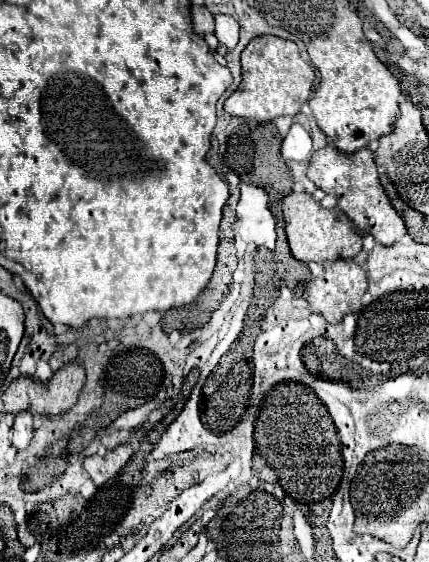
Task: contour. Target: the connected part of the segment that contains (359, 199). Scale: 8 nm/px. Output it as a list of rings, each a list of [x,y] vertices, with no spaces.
[[[325,146],[311,156],[307,176],[325,194],[337,196],[339,208],[345,212],[345,216],[355,224],[355,228],[361,234],[363,232],[371,234],[383,246],[391,246],[407,234],[403,218],[393,210],[393,206],[379,182],[377,166],[373,162],[373,152],[369,148],[363,148],[355,154],[341,154],[333,146]]]

